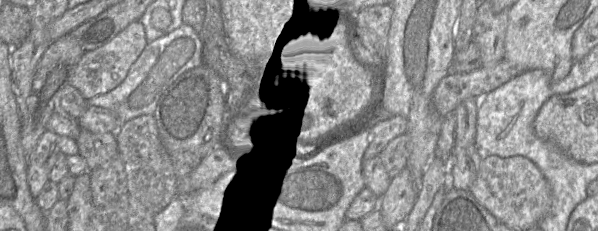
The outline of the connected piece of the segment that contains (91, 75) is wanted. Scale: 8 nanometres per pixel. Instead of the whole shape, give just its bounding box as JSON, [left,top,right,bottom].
[70,20,147,99]

